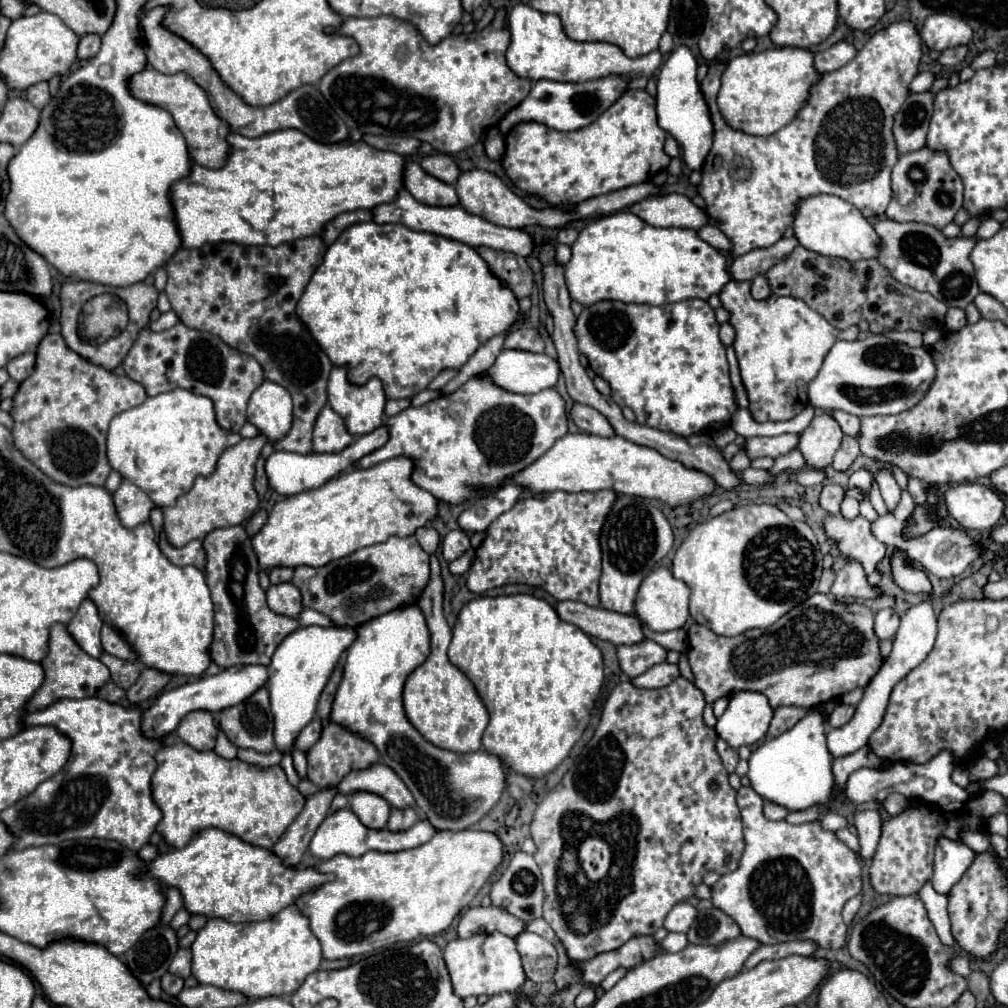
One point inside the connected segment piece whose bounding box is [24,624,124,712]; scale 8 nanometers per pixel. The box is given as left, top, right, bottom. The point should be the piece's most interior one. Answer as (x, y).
(69, 672)

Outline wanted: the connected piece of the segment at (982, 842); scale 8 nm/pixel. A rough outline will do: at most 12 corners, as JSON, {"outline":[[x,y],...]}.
{"outline":[[960,828],[958,838],[976,854],[990,848],[984,832]]}

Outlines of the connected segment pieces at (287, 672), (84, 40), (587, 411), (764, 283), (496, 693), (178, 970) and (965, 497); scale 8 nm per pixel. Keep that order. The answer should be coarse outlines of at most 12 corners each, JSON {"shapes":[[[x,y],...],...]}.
{"shapes":[[[306,626],[268,666],[276,748],[286,754],[354,628]],[[86,34],[78,42],[78,60],[88,60],[100,50],[100,36]],[[574,404],[572,420],[588,434],[616,436],[606,416]],[[760,274],[752,280],[752,298],[770,296],[768,280]],[[470,600],[448,658],[484,750],[550,774],[588,726],[600,650],[546,600]],[[180,948],[168,972],[180,978],[192,974],[192,952]],[[976,482],[942,498],[966,530],[992,530],[1004,514],[1000,494]]]}

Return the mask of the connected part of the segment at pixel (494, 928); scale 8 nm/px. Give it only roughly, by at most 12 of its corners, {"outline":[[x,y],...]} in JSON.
{"outline":[[496,906],[468,908],[458,936],[500,932],[516,938],[526,922]]}

